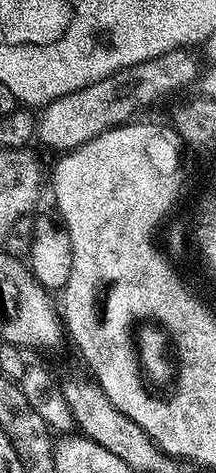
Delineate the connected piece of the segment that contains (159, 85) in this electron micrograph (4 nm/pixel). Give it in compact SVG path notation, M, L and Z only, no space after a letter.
M186 49L169 51L160 57L152 57L152 61L120 69L84 89L76 89L76 93L61 95L56 101L41 108L37 116L37 142L42 142L44 146L58 151L57 153L65 153L114 127L131 122L135 118L134 110L137 107L146 107L156 99L188 83L193 84L198 79L200 66L198 67L197 61L190 54Z

